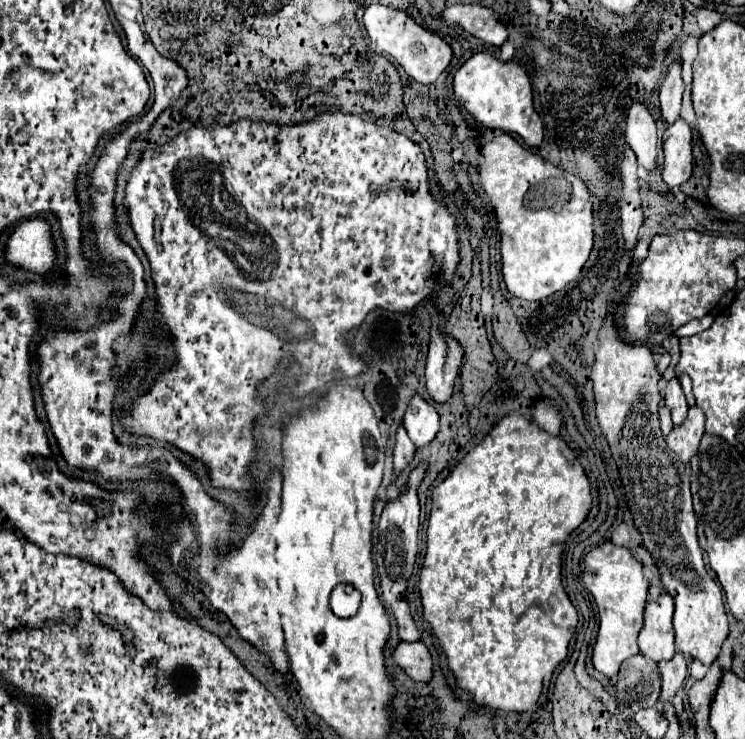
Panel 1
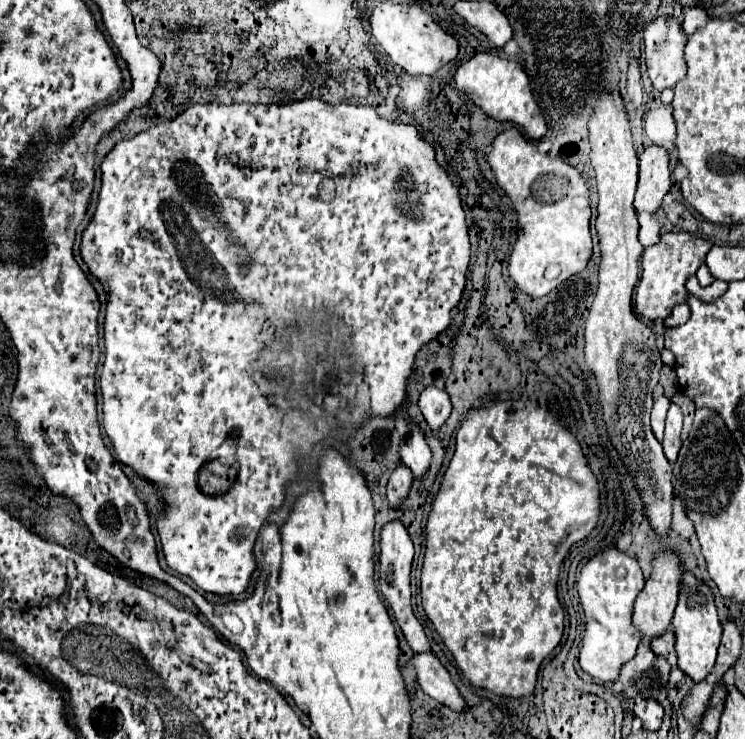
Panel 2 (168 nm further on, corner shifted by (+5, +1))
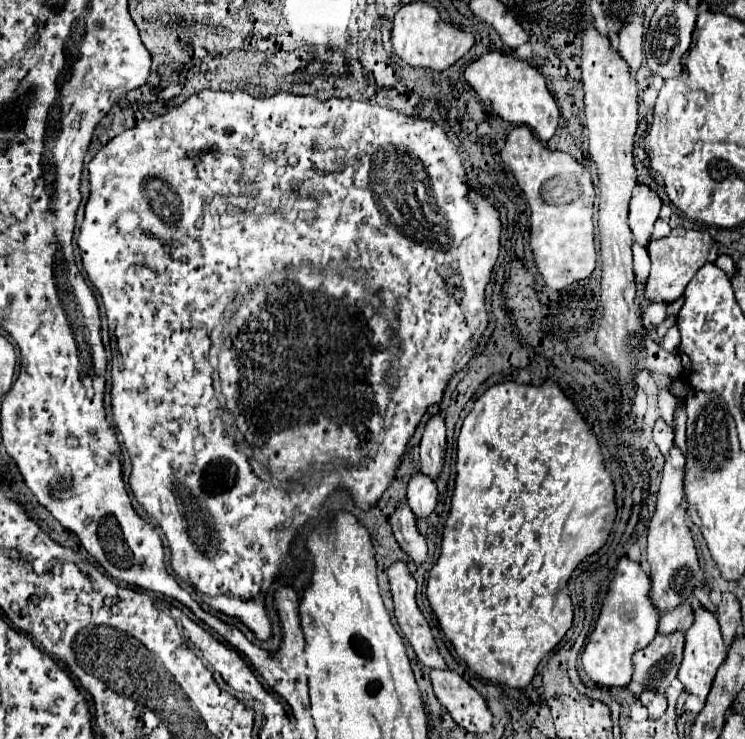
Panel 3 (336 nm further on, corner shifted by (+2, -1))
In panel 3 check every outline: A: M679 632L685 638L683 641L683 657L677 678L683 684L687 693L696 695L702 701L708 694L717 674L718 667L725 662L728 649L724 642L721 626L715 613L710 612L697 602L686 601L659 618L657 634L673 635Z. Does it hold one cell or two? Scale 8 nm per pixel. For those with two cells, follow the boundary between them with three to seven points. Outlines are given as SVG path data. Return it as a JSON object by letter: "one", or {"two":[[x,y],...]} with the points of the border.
{"A":{"two":[[692,602],[690,605],[692,622],[682,634]]}}

